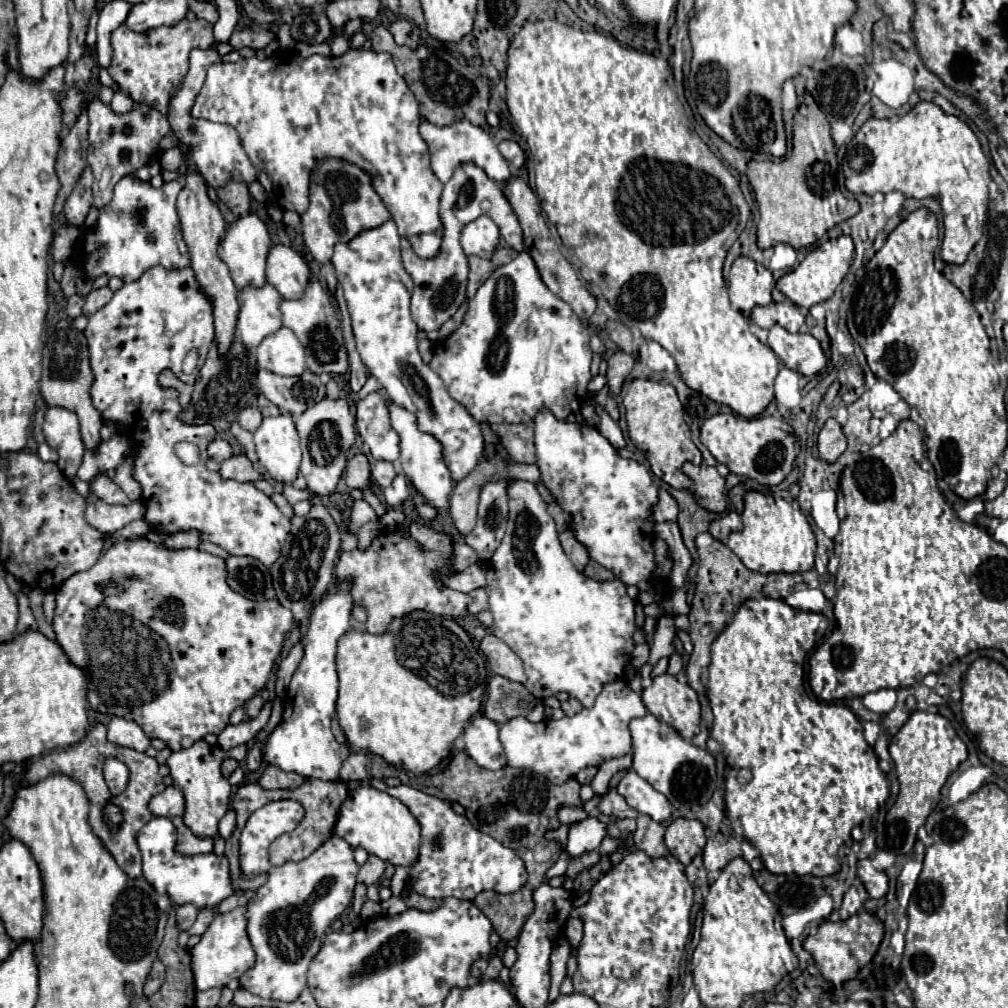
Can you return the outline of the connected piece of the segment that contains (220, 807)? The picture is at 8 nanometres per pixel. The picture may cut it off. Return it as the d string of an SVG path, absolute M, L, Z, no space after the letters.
M196 741L192 747L176 751L168 757L166 763L170 767L174 785L182 789L186 799L184 823L196 835L214 837L218 833L218 821L230 809L230 795L232 795L232 785L222 777L220 765L224 759L244 759L244 757L246 757L246 747L232 747L230 751L224 751L220 749L220 745L210 745L206 741Z

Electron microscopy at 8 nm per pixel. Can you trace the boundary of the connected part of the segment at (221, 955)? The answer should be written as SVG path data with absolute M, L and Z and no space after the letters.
M240 905L228 913L220 913L210 923L208 931L202 935L200 943L190 949L192 957L192 971L196 989L204 991L210 987L226 987L232 979L242 977L248 969L254 967L256 955L252 949L252 943L246 933L246 905Z

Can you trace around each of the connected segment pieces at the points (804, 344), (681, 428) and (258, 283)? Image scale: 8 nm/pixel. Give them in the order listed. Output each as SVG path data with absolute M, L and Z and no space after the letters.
M774 325L768 335L768 347L788 369L800 375L814 375L826 365L826 355L810 333L788 333L784 327Z
M634 379L624 395L628 435L634 445L646 453L650 469L656 477L666 481L674 489L690 489L692 481L682 473L682 463L690 461L694 465L702 463L698 447L690 439L690 427L684 421L684 407L676 395L676 389L668 383L658 383L650 379Z
M246 215L236 219L236 223L226 227L226 237L220 243L220 259L228 265L230 269L230 277L234 281L234 285L238 289L246 289L246 287L264 287L266 285L266 257L270 251L270 235L266 225L256 217L256 215Z

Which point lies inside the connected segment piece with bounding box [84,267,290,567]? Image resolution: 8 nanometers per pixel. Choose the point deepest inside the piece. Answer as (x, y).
(149, 325)

